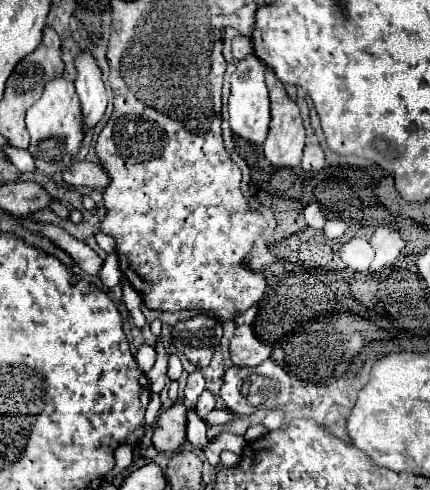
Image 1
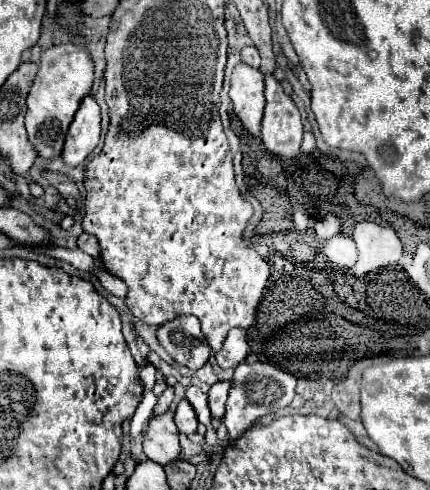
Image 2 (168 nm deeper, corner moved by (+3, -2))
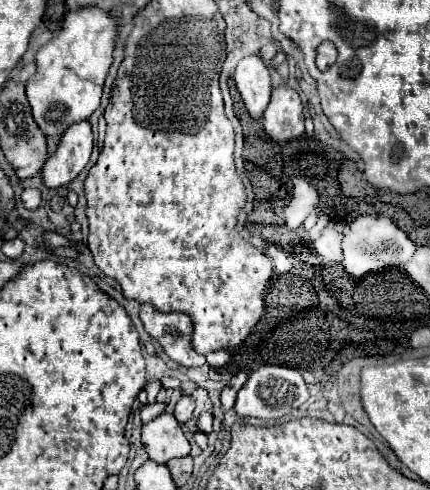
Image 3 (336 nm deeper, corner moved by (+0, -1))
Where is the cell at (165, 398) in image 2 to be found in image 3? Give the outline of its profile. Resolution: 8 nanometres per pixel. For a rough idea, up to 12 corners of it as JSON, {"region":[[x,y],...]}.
{"region":[[165,403],[145,405],[143,423],[153,421],[165,411]]}

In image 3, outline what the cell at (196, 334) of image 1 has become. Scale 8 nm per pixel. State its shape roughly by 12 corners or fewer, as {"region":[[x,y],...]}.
{"region":[[141,305],[145,331],[185,367],[203,367],[185,313]]}

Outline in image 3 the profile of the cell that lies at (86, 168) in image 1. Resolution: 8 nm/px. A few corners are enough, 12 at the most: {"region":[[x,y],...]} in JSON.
{"region":[[73,123],[43,167],[43,183],[65,187],[87,165],[93,129]]}

